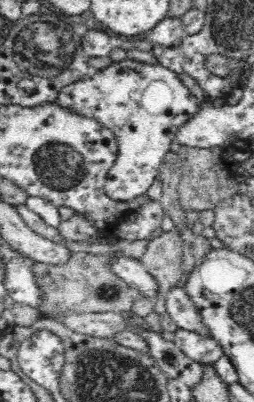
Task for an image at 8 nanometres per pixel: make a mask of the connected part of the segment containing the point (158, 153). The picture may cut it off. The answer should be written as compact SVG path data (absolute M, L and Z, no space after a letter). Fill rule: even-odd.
M125 59L112 62L107 68L96 71L78 82L68 84L58 92L60 105L80 115L93 118L109 128L116 137L118 152L112 168L107 174L105 193L114 200L130 200L146 193L159 174L158 168L168 152L170 144L176 140L178 129L188 122L202 108L202 102L182 83L178 73L162 66Z

